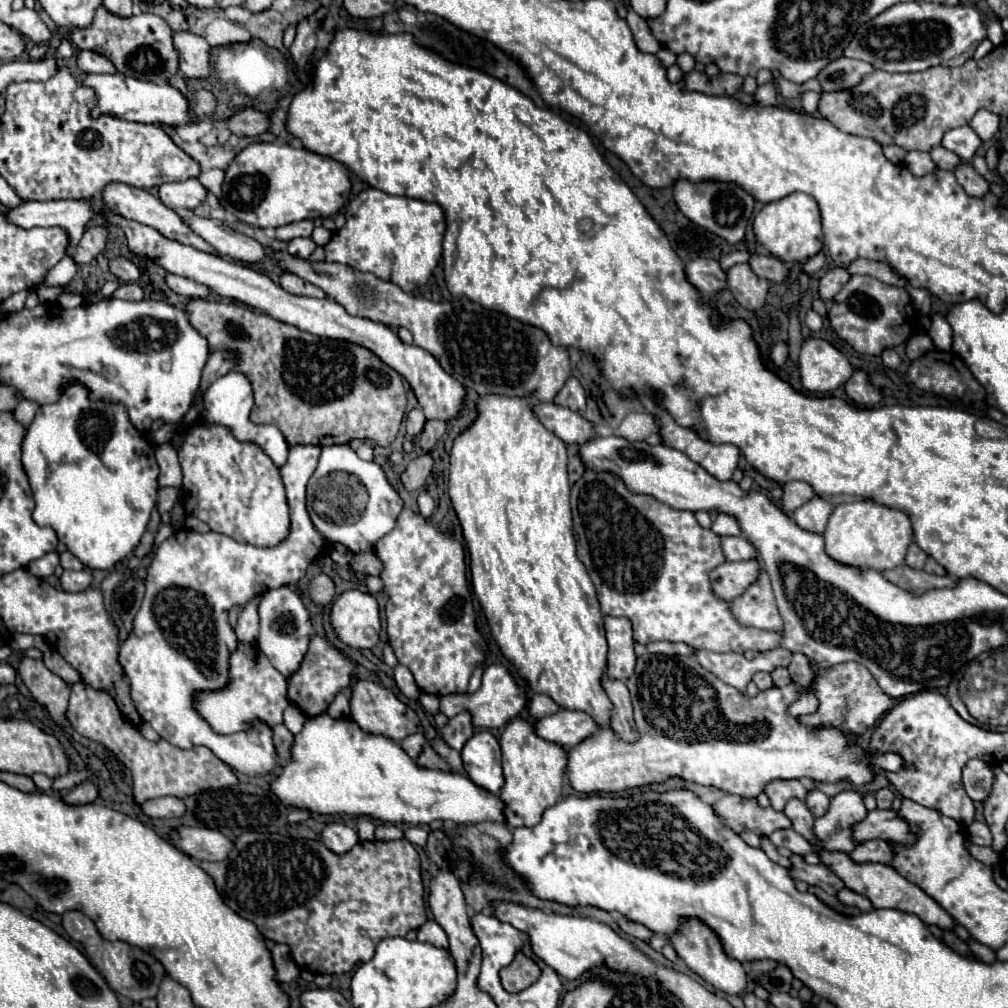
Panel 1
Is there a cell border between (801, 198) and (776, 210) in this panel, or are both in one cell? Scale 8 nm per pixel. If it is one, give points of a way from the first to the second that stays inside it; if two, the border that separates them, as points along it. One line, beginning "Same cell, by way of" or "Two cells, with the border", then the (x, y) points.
Same cell, by way of (786, 203)

